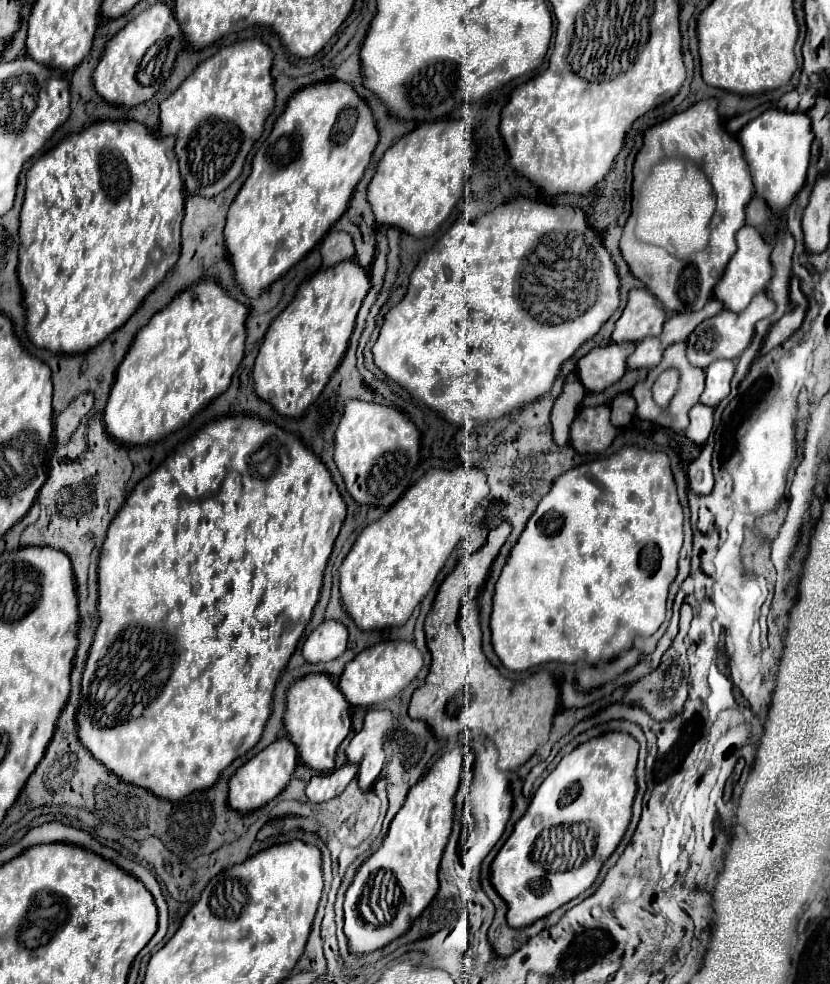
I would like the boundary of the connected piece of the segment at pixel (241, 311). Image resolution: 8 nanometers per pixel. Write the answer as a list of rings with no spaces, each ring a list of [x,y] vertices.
[[[201,281],[185,289],[165,309],[155,313],[151,321],[137,333],[117,369],[103,413],[107,433],[125,445],[149,445],[187,425],[195,413],[207,407],[229,387],[231,377],[243,359],[247,313],[249,309],[231,299],[217,281]]]

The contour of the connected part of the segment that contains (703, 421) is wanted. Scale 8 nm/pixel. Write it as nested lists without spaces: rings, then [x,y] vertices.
[[[697,403],[691,407],[689,419],[691,419],[691,425],[687,427],[687,437],[693,443],[703,445],[709,439],[711,429],[713,429],[713,409],[703,403]]]

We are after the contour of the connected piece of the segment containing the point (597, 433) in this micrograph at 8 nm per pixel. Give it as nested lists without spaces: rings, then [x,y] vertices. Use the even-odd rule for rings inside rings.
[[[585,407],[571,425],[571,447],[577,453],[603,453],[615,439],[615,427],[609,421],[609,407]]]

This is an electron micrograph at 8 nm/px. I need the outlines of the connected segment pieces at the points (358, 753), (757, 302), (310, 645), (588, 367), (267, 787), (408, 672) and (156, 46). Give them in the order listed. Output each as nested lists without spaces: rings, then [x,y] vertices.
[[[385,709],[369,711],[363,729],[351,739],[351,743],[345,749],[347,763],[359,765],[357,783],[361,791],[369,791],[381,773],[381,767],[385,763],[383,741],[391,725],[393,725],[393,717],[389,711]]]
[[[765,293],[755,295],[755,299],[749,303],[749,307],[743,313],[735,313],[729,309],[723,309],[719,315],[705,319],[689,337],[687,341],[687,359],[691,365],[695,367],[709,367],[713,361],[717,359],[737,359],[747,345],[753,339],[755,333],[755,323],[769,317],[775,311],[775,303],[771,303],[771,299]]]
[[[323,621],[303,643],[307,663],[325,663],[343,655],[347,649],[347,629],[341,621]]]
[[[609,343],[589,351],[577,361],[577,375],[587,391],[599,393],[605,387],[617,383],[625,369],[627,357],[633,353],[635,343]]]
[[[287,737],[273,741],[259,755],[255,755],[251,761],[241,765],[235,771],[235,775],[229,779],[231,809],[235,809],[239,813],[251,813],[251,811],[267,805],[271,799],[275,799],[287,787],[287,783],[293,777],[295,767],[297,767],[297,749],[295,749],[295,745]]]
[[[385,641],[361,651],[353,661],[345,665],[339,679],[339,689],[345,699],[355,707],[371,707],[397,697],[421,671],[423,657],[415,643],[409,641]]]
[[[155,3],[131,19],[107,43],[93,73],[95,91],[111,105],[137,107],[147,103],[169,77],[175,57],[183,47],[183,33],[167,3]]]

